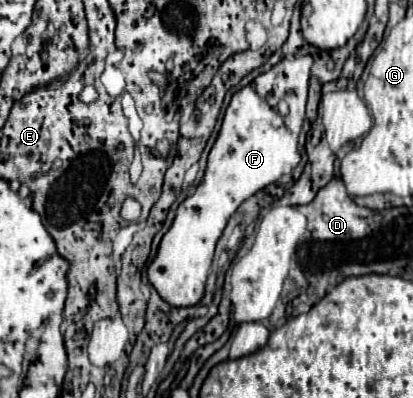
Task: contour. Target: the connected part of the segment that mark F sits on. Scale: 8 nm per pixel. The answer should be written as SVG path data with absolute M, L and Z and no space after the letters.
M309 55L283 59L233 95L219 137L209 153L205 177L195 193L177 207L175 221L163 235L157 257L147 267L149 283L165 301L169 301L169 305L191 307L201 301L215 245L229 217L245 199L299 165L301 155L297 149L297 137L305 121L311 65L313 57Z

